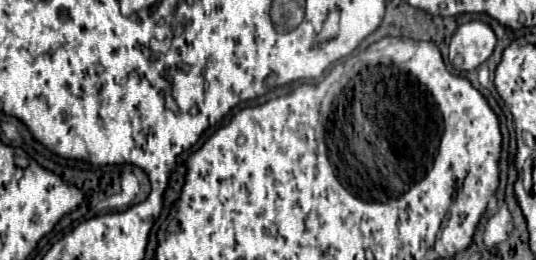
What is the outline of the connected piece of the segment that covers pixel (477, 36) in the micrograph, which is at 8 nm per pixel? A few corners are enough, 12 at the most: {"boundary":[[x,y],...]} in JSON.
{"boundary":[[472,20],[452,40],[448,60],[458,72],[484,64],[496,46],[492,28]]}

